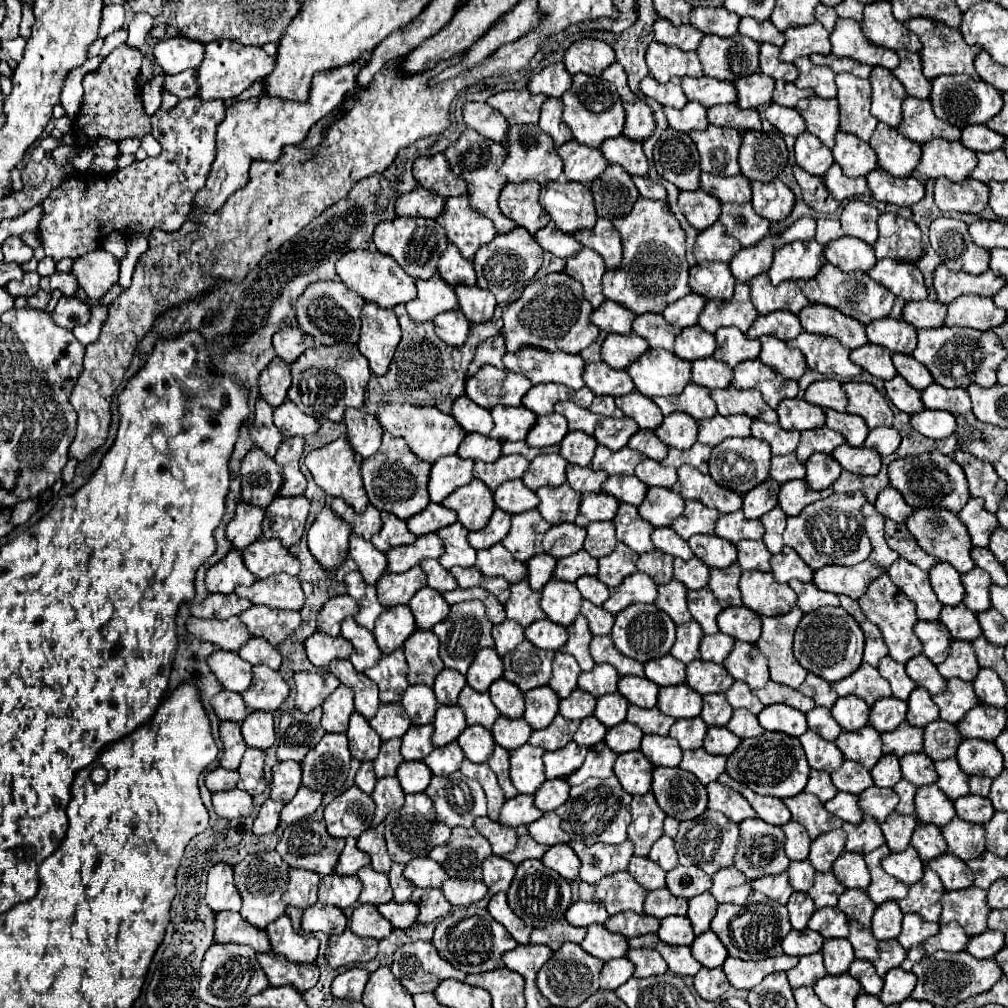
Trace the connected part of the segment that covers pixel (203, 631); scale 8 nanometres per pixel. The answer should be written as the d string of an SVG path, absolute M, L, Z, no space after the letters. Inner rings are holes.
M237 616L227 618L227 620L201 620L201 618L189 618L187 620L187 630L191 636L211 642L219 646L221 650L233 650L237 652L239 646L251 638L249 630Z

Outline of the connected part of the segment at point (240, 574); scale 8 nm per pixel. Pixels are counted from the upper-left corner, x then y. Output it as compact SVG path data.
M229 550L227 556L213 564L205 574L205 586L211 594L231 594L235 586L251 586L253 582L255 576L245 568L239 550Z

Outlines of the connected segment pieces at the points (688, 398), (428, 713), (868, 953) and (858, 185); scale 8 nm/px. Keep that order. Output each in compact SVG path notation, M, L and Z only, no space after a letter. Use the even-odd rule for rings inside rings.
M689 382L681 394L665 396L665 398L657 396L653 398L653 402L659 404L665 416L669 416L671 412L687 412L695 420L703 420L703 418L711 418L713 414L717 414L717 406L713 404L711 392L693 382Z
M409 686L401 698L403 708L407 710L413 724L429 724L435 718L435 692L429 686Z
M857 920L849 922L849 938L855 950L855 958L865 958L865 960L877 960L879 952L877 952L877 938L871 934L871 930L861 928L861 924L857 924Z
M833 164L829 168L829 172L825 172L823 180L825 180L827 190L831 192L831 196L837 202L843 202L843 200L853 198L853 196L871 194L869 188L867 188L867 180L865 178L849 178L849 176L845 176L839 164Z

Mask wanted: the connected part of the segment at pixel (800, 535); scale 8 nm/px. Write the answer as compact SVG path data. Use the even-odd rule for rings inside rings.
M835 492L833 496L821 502L809 504L799 516L787 518L787 528L783 534L785 546L793 548L813 570L823 568L827 564L855 566L863 562L873 550L861 516L861 508L865 502L867 500L863 492L853 492L853 494Z

